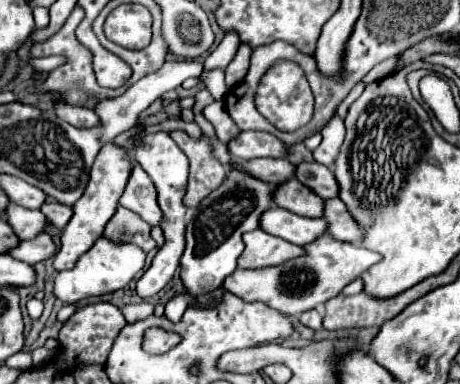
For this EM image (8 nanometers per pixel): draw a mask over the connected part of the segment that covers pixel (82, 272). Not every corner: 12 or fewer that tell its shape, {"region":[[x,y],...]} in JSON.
{"region":[[106,238],[58,272],[66,304],[112,294],[142,270],[136,244]]}

